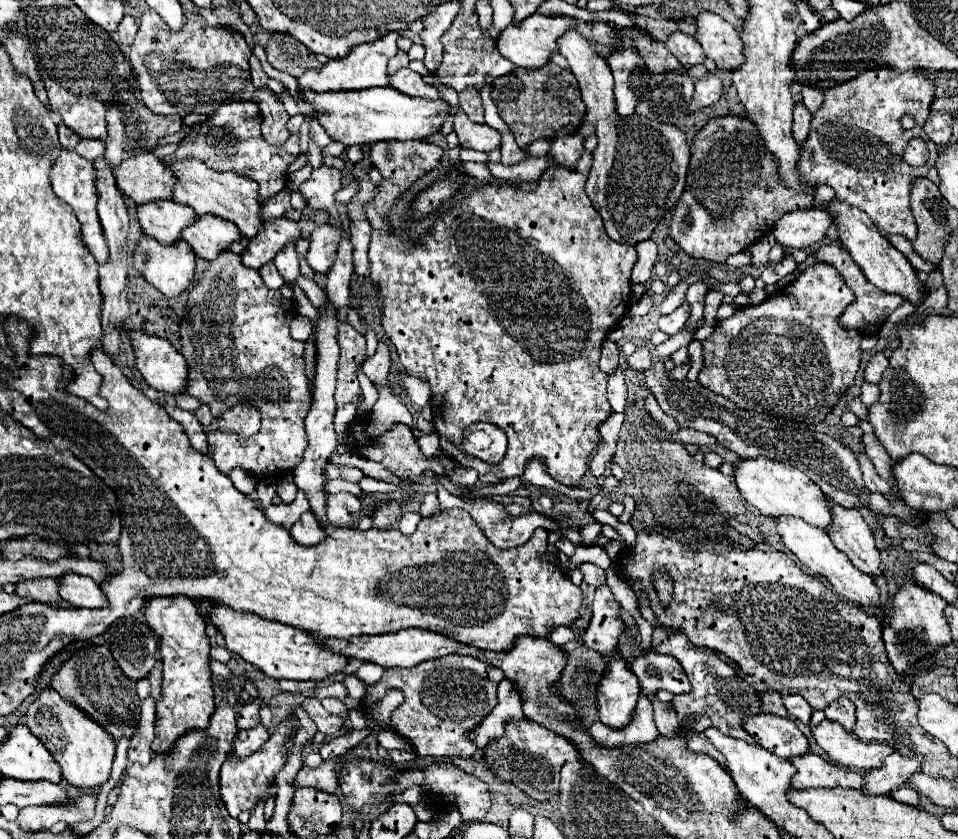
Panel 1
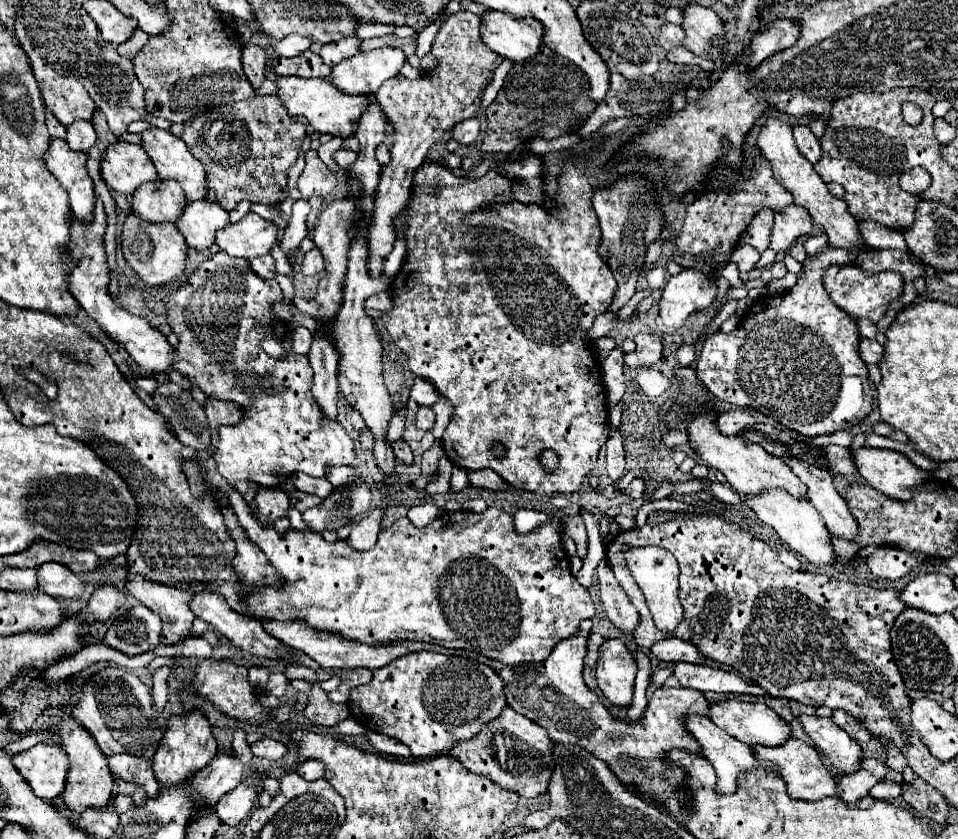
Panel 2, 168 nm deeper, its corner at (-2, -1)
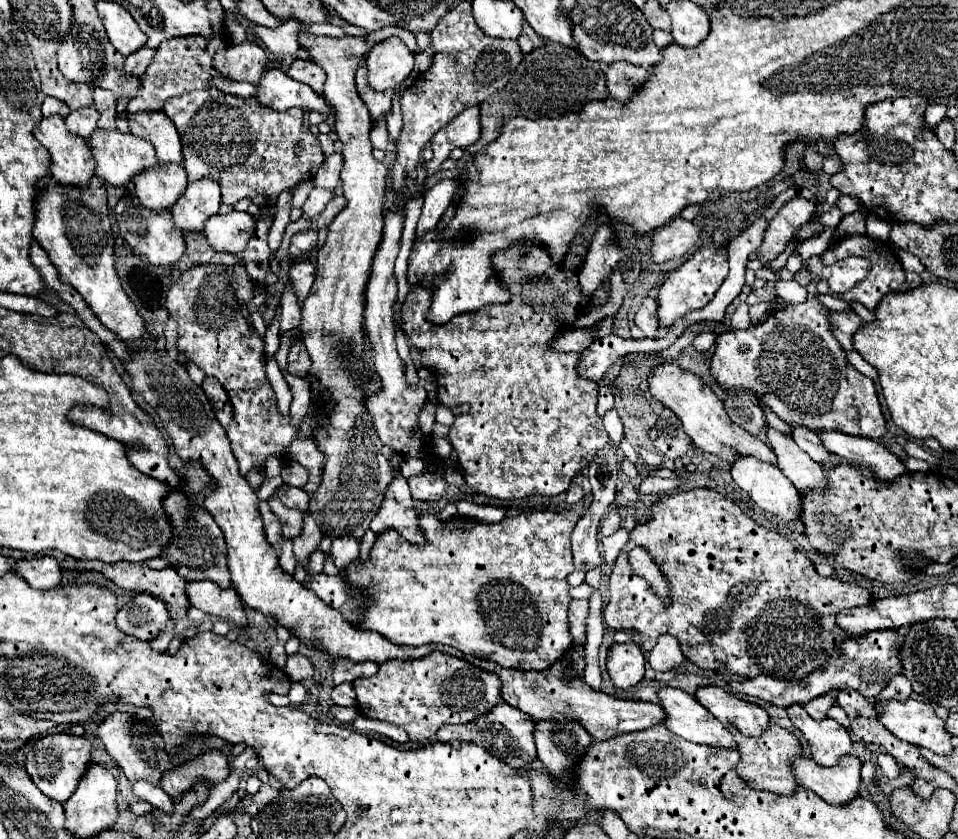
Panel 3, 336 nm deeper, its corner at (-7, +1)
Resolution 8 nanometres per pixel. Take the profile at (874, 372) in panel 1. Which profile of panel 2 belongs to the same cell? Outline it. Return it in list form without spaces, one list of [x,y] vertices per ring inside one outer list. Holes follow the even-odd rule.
[[[863,337],[859,343],[859,353],[861,353],[865,363],[873,363],[873,365],[879,365],[885,357],[883,345],[879,345],[877,341],[871,341],[871,339],[863,339]]]

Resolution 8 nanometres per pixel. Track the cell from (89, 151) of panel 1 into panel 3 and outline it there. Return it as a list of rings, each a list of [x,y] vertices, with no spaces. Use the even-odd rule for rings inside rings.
[[[94,107],[76,109],[76,111],[72,111],[72,113],[66,117],[68,129],[70,129],[74,135],[84,137],[84,139],[90,137],[90,133],[96,129],[96,123],[98,123],[98,115],[96,115],[96,109],[94,109]]]

